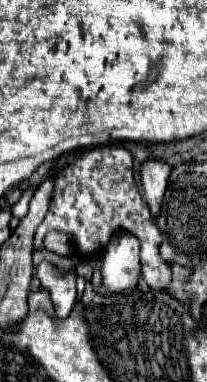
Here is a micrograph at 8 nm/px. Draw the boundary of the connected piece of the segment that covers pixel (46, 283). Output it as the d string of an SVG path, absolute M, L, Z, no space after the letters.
M39 262L35 270L41 288L49 292L57 316L65 318L75 304L75 270L59 274L51 262Z

